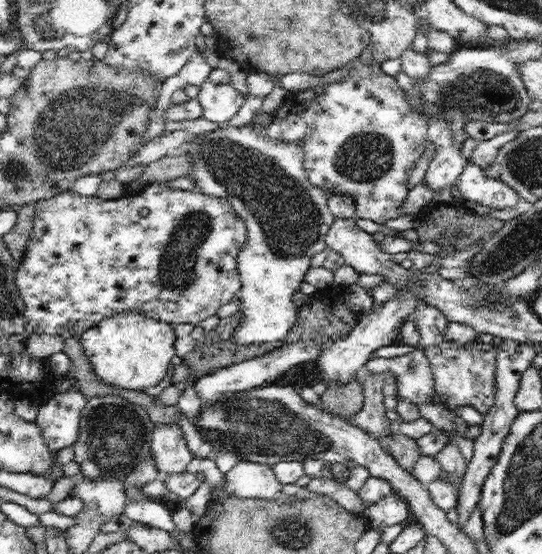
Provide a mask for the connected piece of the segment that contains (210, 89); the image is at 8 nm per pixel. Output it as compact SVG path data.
M212 75L202 82L196 98L202 106L203 117L214 123L232 119L245 101L232 84L216 81Z

